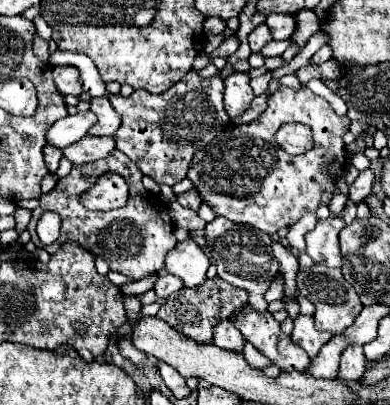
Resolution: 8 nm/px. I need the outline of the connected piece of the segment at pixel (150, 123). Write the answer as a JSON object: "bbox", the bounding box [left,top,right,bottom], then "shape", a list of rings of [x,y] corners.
{"bbox":[49,51,229,185],"shape":[[[55,51],[49,55],[49,63],[53,67],[57,65],[73,65],[79,69],[79,81],[83,89],[91,97],[107,97],[113,105],[113,109],[121,115],[121,127],[113,135],[117,149],[123,151],[143,175],[151,177],[157,183],[173,185],[181,179],[185,179],[189,163],[197,149],[207,145],[211,137],[221,133],[229,125],[229,115],[223,107],[223,79],[211,77],[191,77],[185,75],[179,83],[175,83],[171,89],[159,95],[151,95],[147,91],[133,91],[131,97],[111,95],[105,91],[105,83],[101,81],[93,61],[87,55],[71,53],[71,51]]]}

